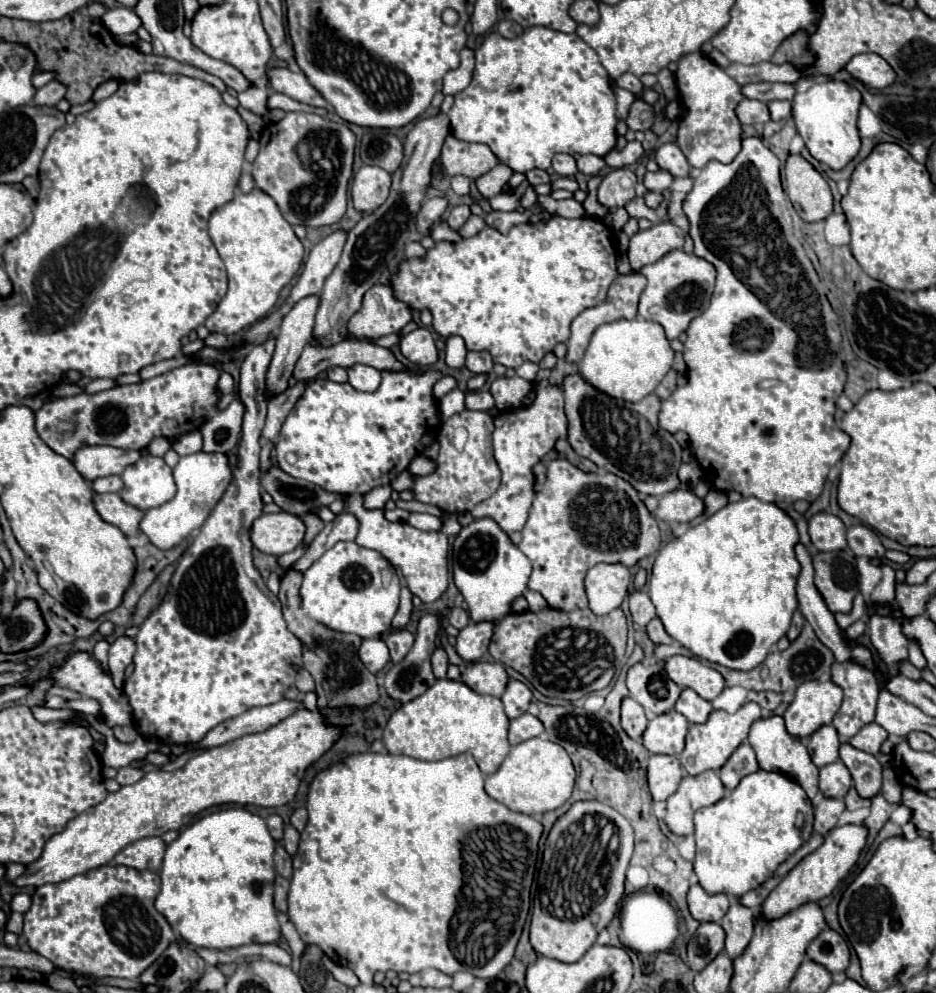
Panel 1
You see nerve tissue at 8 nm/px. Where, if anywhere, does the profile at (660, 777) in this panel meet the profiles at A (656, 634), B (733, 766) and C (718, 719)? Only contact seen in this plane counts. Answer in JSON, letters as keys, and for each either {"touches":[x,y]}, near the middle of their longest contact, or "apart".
{"A":"apart","B":"apart","C":{"touches":[681,765]}}

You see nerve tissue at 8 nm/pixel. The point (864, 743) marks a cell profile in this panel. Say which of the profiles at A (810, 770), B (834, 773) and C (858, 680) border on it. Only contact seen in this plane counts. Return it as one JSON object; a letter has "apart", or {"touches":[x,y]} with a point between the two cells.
{"A":"apart","B":"apart","C":{"touches":[860,729]}}

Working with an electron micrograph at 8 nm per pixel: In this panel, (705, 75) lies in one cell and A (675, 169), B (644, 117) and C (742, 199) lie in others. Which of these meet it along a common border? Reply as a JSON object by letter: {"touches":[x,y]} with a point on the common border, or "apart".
{"A":{"touches":[684,154]},"B":"apart","C":{"touches":[720,161]}}

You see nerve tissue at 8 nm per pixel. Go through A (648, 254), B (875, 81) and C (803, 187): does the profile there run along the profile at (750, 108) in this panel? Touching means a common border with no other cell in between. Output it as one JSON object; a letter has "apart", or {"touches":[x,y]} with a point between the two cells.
{"A":"apart","B":"apart","C":"apart"}

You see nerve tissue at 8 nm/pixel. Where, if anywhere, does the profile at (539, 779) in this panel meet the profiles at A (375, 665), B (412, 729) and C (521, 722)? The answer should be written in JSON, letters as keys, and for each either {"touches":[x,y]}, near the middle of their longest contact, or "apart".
{"A":"apart","B":{"touches":[500,763]},"C":{"touches":[528,739]}}

